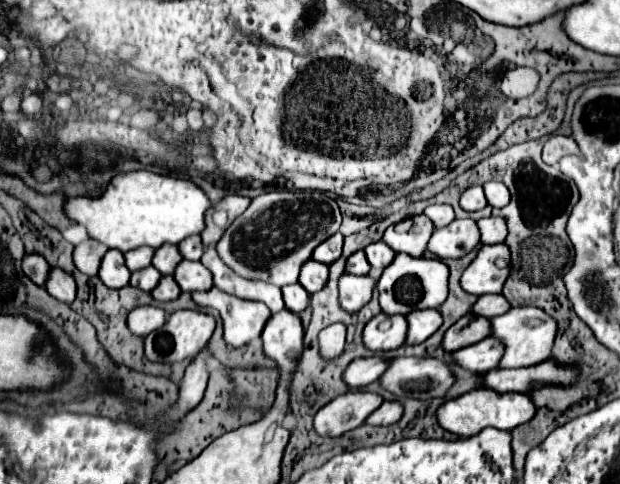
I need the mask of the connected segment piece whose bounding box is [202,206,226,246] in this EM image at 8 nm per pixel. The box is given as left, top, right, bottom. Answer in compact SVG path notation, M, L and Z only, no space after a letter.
M218 206L212 208L210 212L206 212L206 228L204 228L204 232L202 232L202 242L204 242L204 246L216 246L218 240L222 238L222 234L224 234L224 230L226 230L226 228L220 228L220 226L214 224L212 214L214 214L216 210L218 210Z

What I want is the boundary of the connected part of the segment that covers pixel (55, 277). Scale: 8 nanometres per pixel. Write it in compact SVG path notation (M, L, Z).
M52 268L48 282L46 282L46 290L48 294L52 294L54 298L58 298L64 304L72 304L76 298L76 282L70 274L66 274L60 268Z

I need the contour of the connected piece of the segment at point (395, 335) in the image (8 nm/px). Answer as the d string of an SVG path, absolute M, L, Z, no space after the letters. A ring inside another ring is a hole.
M380 312L364 326L362 332L364 346L372 352L394 350L404 344L406 328L408 324L404 316L386 316L384 312Z

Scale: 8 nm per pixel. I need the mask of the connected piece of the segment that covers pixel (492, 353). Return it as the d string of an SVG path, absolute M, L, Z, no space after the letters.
M488 336L482 342L476 342L472 346L454 352L452 358L464 370L470 370L474 374L482 374L482 372L486 374L488 370L498 366L502 358L502 344L494 336Z

